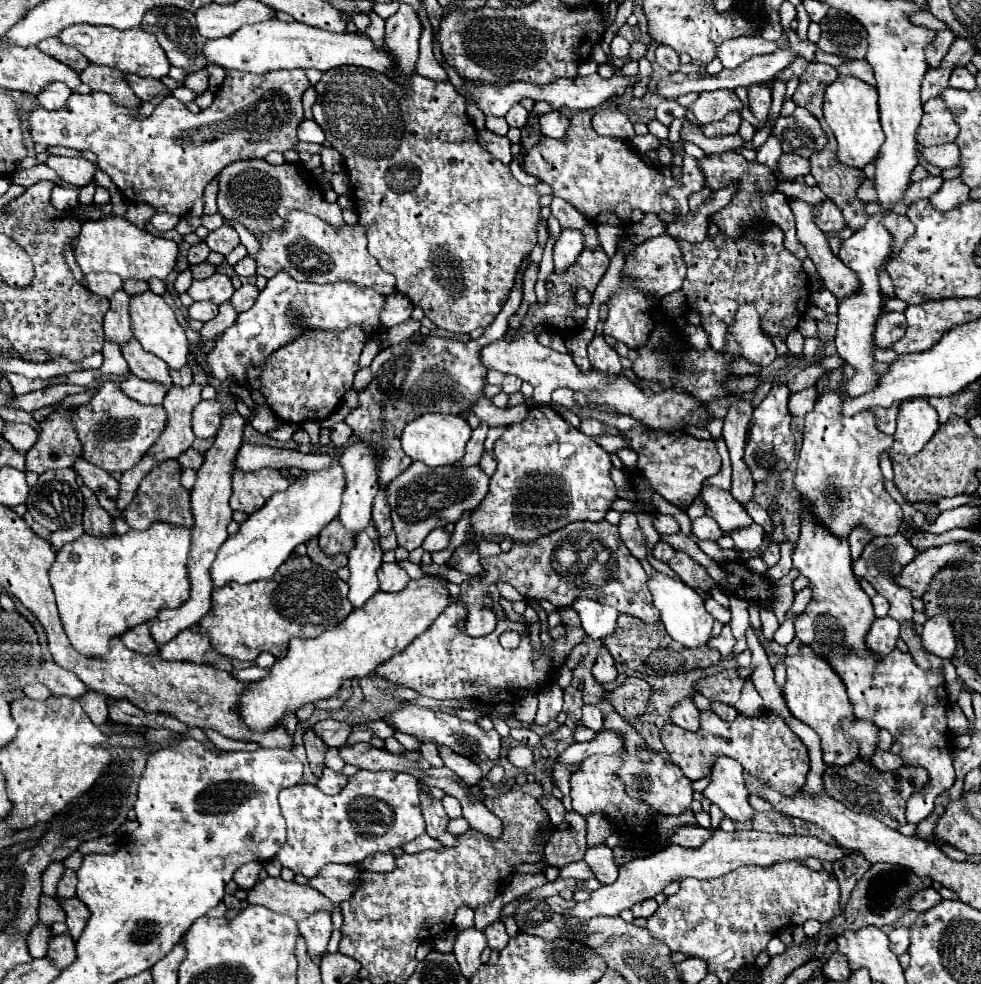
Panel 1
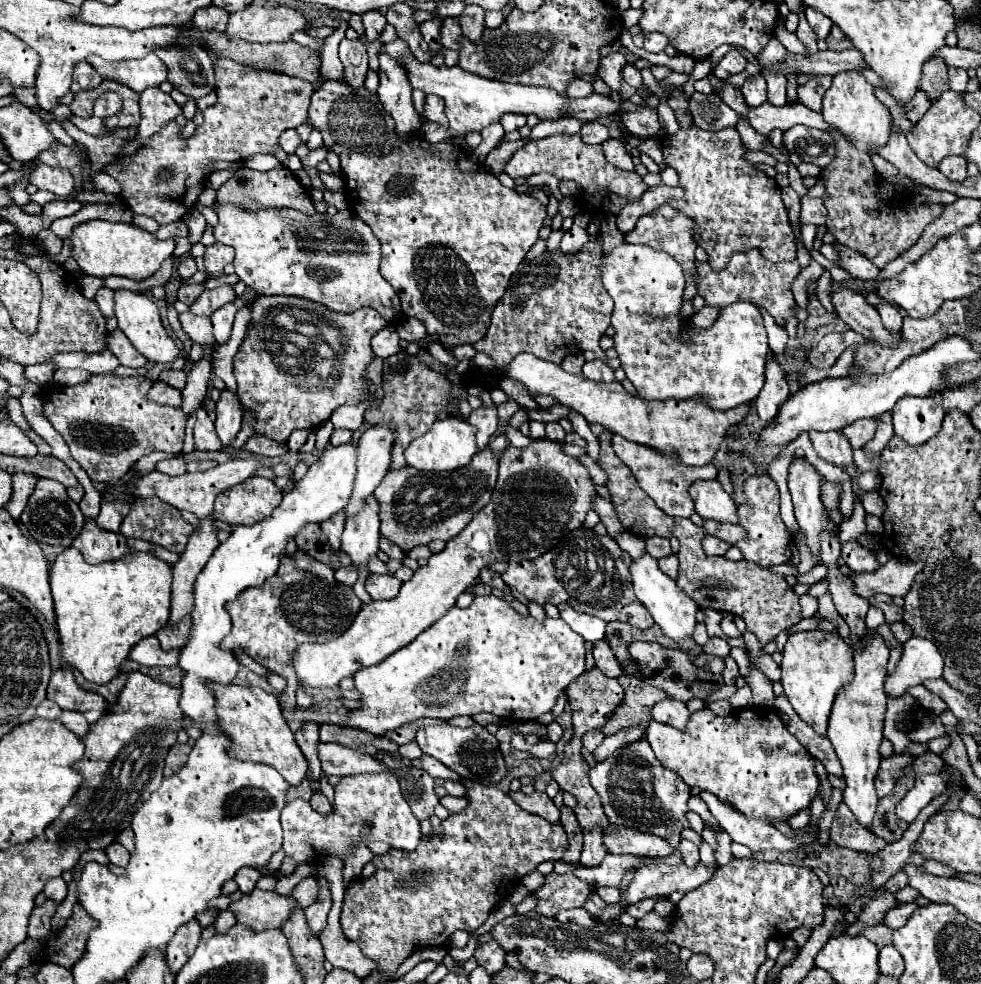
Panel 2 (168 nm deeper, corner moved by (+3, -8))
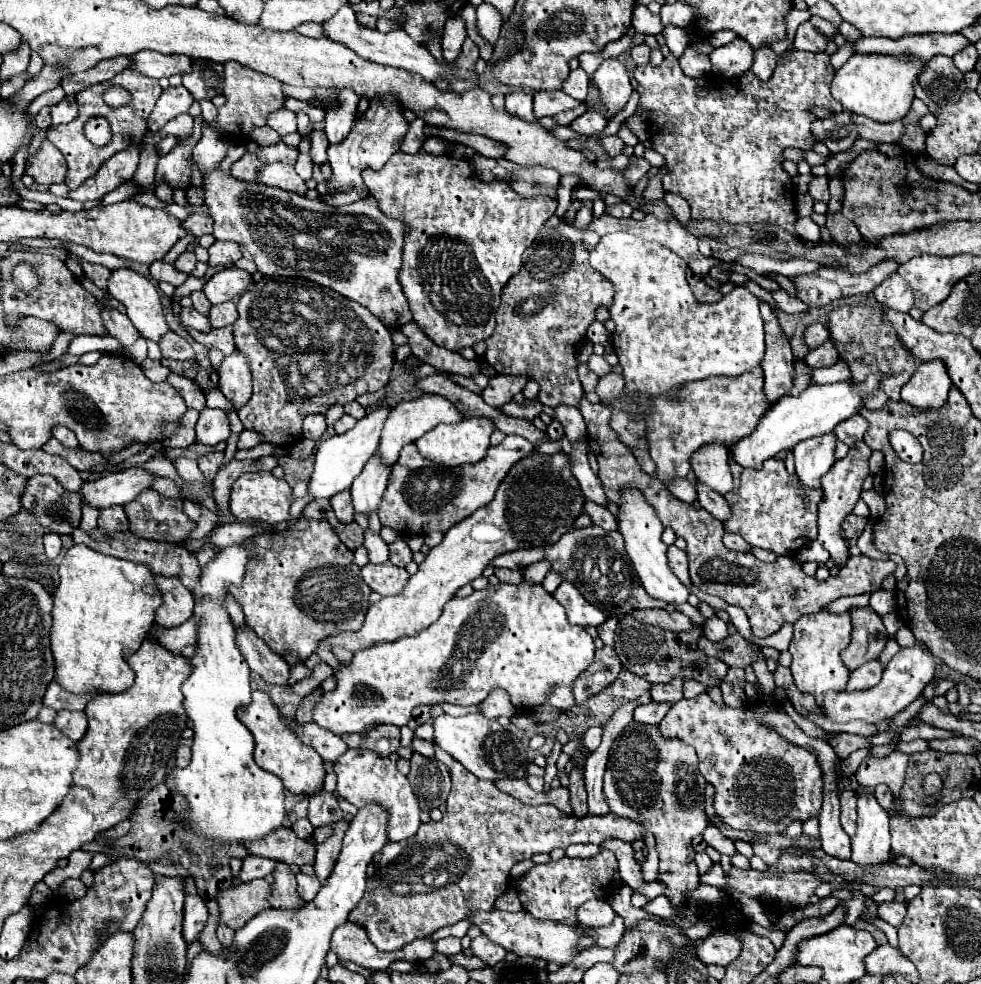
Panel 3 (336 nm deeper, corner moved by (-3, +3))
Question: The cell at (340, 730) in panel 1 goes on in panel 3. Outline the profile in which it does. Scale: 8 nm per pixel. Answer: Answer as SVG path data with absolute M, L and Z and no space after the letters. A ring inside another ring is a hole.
M380 725L372 733L350 733L342 735L348 747L362 747L372 749L382 757L388 757L392 751L400 747L400 727L395 725Z

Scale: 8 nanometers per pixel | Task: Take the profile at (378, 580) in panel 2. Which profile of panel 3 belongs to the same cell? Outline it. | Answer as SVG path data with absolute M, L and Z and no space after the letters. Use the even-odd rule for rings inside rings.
M388 561L382 565L364 565L362 577L370 585L370 589L378 591L380 595L398 595L410 575L404 567L396 567Z

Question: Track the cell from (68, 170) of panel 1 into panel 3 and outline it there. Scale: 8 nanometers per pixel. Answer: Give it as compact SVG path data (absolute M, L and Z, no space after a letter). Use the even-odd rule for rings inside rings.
M48 139L40 145L40 151L30 157L30 165L26 165L26 173L34 177L34 181L40 185L64 183L66 171L68 165L64 155Z

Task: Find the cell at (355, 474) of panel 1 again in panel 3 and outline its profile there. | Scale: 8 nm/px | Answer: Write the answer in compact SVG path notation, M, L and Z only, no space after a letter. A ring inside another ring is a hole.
M422 395L418 399L398 403L396 407L392 407L392 411L384 423L384 429L382 429L382 437L380 437L380 445L378 445L382 463L394 465L398 459L398 453L402 451L404 445L416 441L420 435L434 429L438 423L454 423L458 419L462 419L460 411L446 397L440 397L440 395Z

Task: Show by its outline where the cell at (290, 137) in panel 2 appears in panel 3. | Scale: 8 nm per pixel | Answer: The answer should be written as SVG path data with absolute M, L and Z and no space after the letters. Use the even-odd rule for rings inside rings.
M282 109L276 111L274 115L270 115L270 123L268 123L274 131L278 131L280 135L290 135L296 133L296 113Z

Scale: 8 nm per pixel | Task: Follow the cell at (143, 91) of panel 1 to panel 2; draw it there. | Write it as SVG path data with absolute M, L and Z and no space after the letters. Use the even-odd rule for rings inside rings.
M146 88L140 94L140 112L142 122L138 126L138 136L148 138L170 120L174 120L182 112L182 108L172 100L170 94L164 94L160 88Z

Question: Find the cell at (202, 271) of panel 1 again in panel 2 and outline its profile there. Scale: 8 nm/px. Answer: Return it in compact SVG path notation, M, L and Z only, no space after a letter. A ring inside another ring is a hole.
M182 284L178 288L178 300L184 302L186 306L192 306L194 300L204 292L204 286L202 284L194 284L194 286L188 286L188 284Z

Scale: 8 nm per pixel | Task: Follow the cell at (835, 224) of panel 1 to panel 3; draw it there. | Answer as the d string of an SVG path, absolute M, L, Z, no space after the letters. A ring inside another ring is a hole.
M814 177L808 185L808 193L812 195L814 201L830 201L830 193L828 193L828 177Z

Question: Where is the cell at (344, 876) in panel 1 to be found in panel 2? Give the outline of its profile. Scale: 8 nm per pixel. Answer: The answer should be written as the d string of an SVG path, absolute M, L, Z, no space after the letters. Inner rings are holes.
M314 876L304 878L304 880L302 880L300 884L296 884L294 890L292 890L292 896L296 898L296 902L298 902L302 908L314 904L314 902L316 902L316 894L318 894L318 884L316 884L316 878L314 878Z

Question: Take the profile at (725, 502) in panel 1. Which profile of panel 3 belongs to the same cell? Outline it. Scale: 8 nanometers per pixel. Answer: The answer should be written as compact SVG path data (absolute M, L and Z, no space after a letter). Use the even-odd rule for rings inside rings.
M702 447L690 459L696 479L720 495L726 495L734 489L730 467L728 467L728 449L726 447Z

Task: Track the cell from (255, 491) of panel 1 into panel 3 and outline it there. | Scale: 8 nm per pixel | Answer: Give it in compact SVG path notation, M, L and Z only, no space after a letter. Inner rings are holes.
M270 471L244 473L236 479L236 483L230 489L230 511L238 519L262 519L276 525L288 519L290 503L292 503L292 487L284 479L276 479Z

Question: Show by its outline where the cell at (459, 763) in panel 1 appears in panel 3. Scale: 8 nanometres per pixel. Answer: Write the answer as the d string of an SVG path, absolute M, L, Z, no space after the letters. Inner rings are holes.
M414 737L412 747L414 747L414 751L422 753L424 757L434 757L434 743L432 743L432 741L422 741L422 739Z

